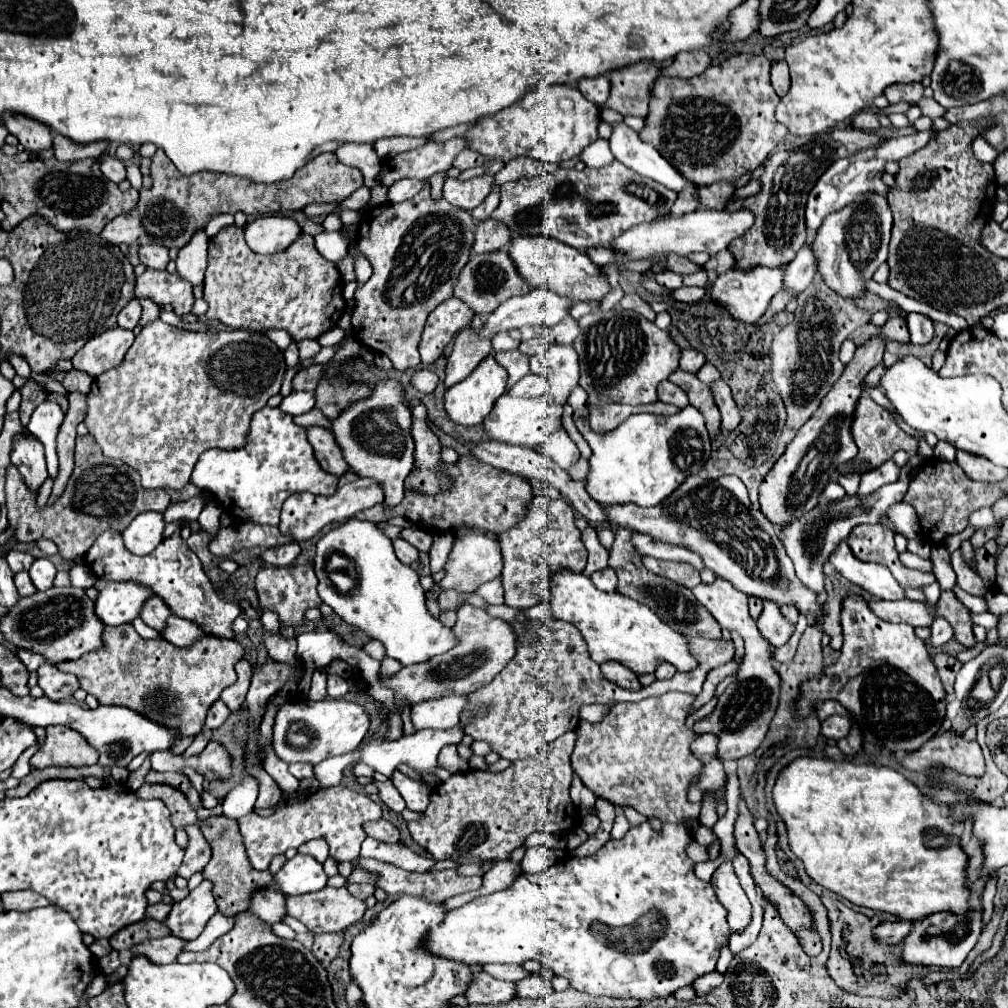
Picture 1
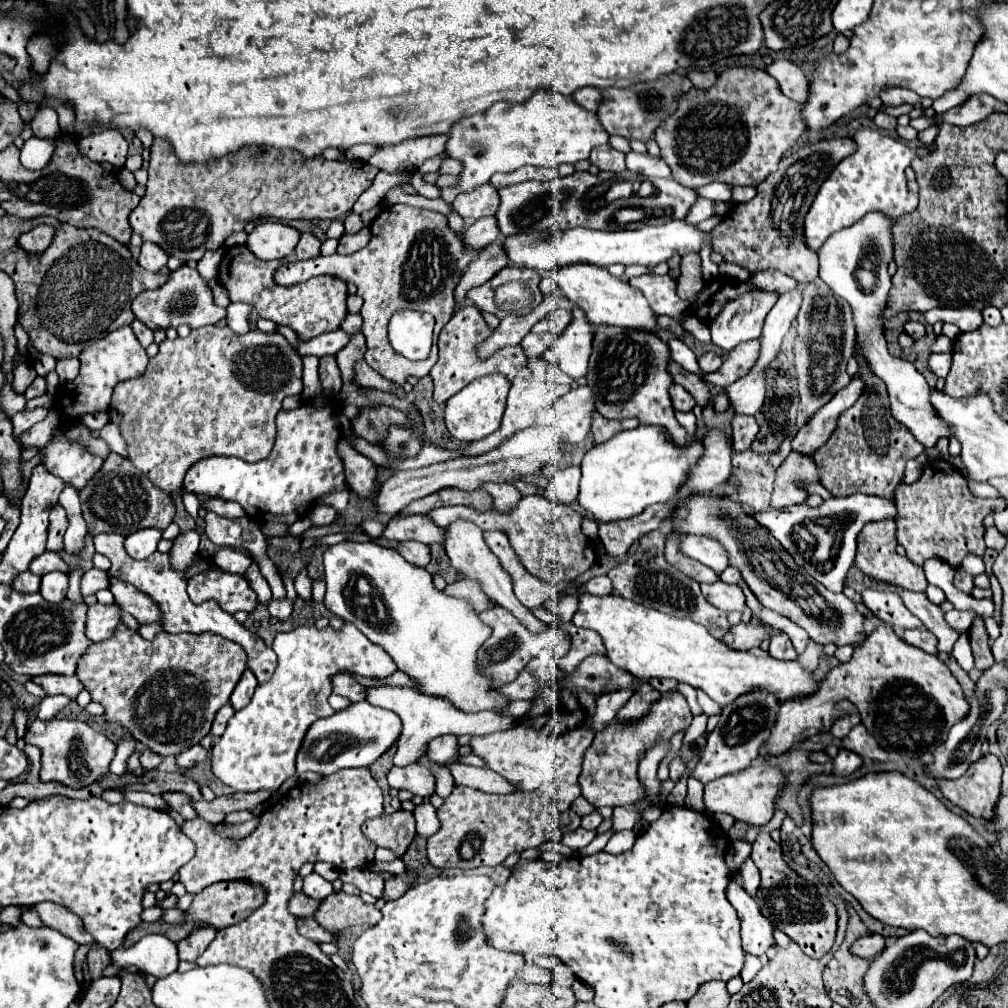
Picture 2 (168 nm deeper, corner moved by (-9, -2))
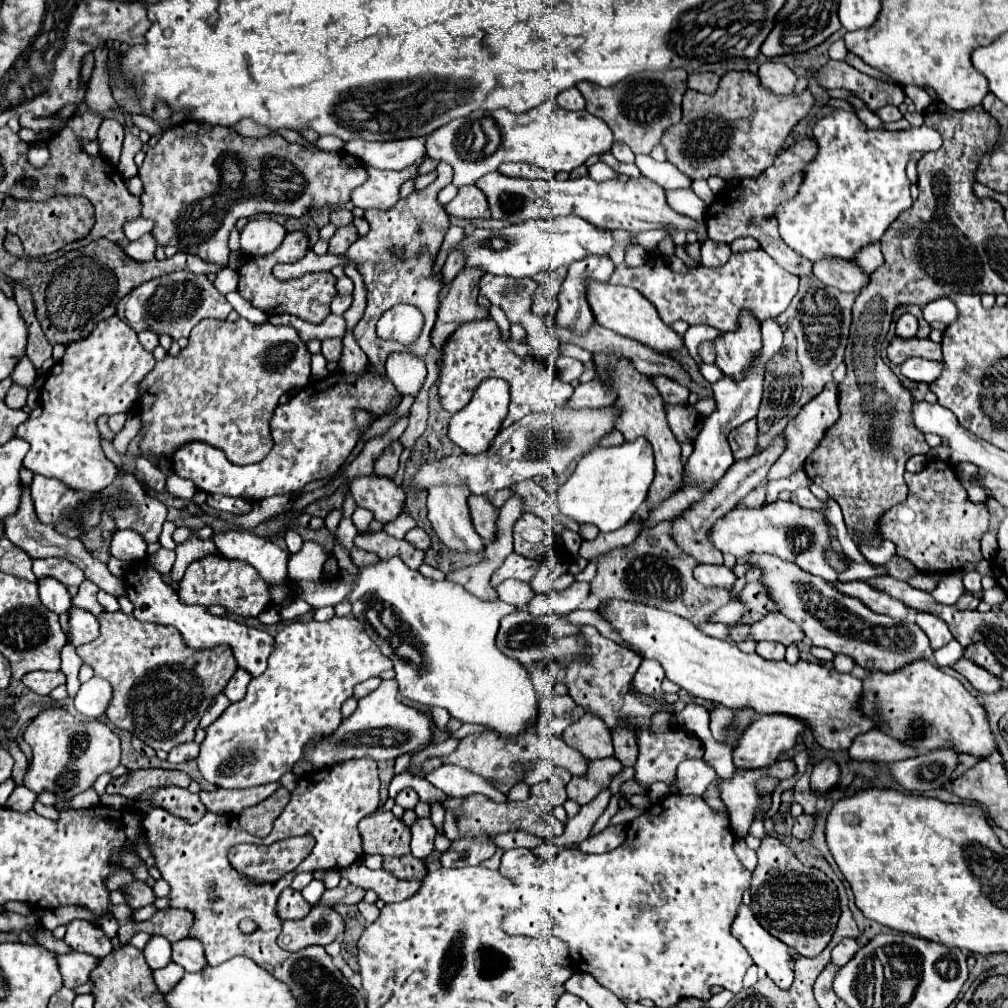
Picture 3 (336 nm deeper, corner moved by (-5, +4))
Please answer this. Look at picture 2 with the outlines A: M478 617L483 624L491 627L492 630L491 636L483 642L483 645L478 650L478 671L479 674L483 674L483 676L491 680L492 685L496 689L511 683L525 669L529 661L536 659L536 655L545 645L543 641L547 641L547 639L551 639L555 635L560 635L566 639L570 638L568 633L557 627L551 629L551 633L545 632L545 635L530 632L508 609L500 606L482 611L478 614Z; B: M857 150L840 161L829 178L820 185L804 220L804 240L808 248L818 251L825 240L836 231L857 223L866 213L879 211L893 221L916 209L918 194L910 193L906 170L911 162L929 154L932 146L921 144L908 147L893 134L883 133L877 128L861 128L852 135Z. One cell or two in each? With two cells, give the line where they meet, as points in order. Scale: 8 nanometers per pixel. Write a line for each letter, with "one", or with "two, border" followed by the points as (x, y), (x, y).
A: one
B: one

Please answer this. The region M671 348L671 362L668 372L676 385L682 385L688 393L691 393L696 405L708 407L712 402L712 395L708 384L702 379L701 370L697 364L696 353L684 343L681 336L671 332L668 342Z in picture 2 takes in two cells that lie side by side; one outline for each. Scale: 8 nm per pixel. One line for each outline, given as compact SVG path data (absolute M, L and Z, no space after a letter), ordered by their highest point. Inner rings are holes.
M671 332L668 345L671 348L672 360L679 363L683 369L701 375L701 370L699 370L699 365L697 364L698 356L696 356L696 353L692 351L686 343L684 343L681 336Z
M671 360L668 366L668 372L671 373L672 381L676 385L682 385L688 393L691 393L696 405L708 407L712 402L712 395L708 384L698 373L693 373L683 369L679 363Z

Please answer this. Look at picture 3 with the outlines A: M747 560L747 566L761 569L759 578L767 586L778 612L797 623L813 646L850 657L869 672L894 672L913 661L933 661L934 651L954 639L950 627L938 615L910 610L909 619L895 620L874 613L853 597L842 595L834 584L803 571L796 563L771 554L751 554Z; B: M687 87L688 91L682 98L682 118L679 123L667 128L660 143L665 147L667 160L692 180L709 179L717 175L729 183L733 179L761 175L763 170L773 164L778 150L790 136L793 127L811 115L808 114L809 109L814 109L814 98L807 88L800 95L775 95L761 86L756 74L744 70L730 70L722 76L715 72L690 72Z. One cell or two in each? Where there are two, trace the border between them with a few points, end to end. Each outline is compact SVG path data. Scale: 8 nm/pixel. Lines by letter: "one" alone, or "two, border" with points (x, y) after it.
A: two, border (909, 619), (922, 630), (933, 652)
B: two, border (720, 76), (717, 88), (711, 94), (705, 94), (696, 89), (688, 89)

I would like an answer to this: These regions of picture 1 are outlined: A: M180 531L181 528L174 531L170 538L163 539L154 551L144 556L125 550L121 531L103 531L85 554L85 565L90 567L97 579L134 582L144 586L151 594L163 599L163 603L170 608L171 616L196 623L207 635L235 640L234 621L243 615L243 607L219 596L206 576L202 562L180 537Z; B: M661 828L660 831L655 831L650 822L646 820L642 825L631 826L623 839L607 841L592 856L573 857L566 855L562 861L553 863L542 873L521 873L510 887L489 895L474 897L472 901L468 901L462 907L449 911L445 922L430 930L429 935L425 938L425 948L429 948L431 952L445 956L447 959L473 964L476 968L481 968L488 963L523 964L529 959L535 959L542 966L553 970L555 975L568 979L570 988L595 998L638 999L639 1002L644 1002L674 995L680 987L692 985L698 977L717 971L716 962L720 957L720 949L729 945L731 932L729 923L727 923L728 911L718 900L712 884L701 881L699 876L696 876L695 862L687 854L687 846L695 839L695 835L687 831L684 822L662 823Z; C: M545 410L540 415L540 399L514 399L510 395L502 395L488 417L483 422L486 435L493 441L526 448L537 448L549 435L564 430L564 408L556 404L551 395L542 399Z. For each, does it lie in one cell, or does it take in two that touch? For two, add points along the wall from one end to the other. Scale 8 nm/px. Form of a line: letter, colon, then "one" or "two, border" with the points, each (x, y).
A: one
B: one
C: one

